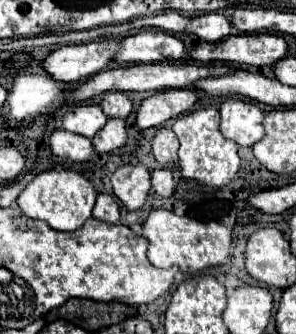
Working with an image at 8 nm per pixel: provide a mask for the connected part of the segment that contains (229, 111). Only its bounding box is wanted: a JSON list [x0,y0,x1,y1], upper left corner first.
[220,98,264,146]

